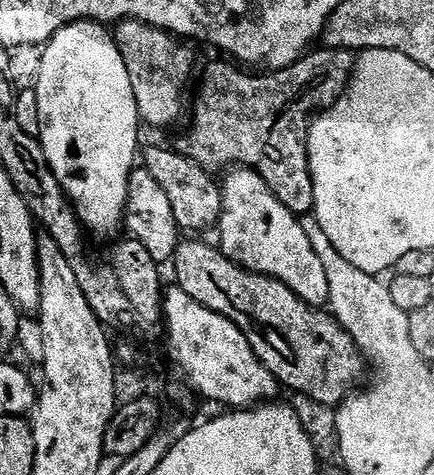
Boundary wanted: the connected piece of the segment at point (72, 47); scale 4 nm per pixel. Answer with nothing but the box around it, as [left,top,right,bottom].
[34,19,142,235]

